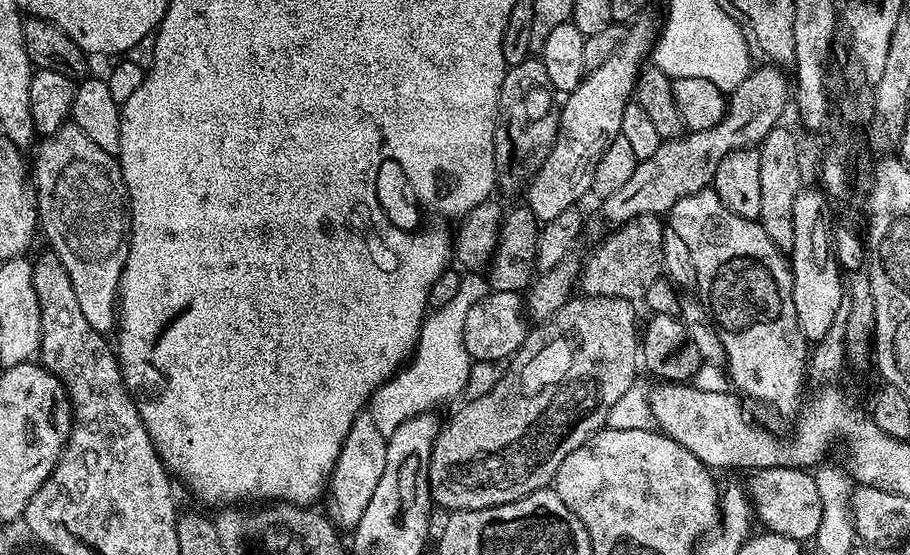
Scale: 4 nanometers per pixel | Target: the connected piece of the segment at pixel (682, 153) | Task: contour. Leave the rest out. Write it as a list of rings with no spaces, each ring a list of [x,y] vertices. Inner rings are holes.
[[[765,63],[765,68],[753,67],[751,73],[731,93],[726,104],[724,117],[718,126],[710,126],[710,130],[698,130],[660,143],[658,150],[650,154],[650,158],[637,163],[634,174],[614,194],[603,197],[604,216],[619,226],[639,216],[663,217],[678,202],[678,198],[686,198],[695,192],[709,187],[718,170],[718,164],[726,154],[734,150],[742,150],[758,146],[770,134],[772,128],[781,123],[780,115],[784,107],[790,104],[790,80],[784,77],[785,69],[775,63]]]

